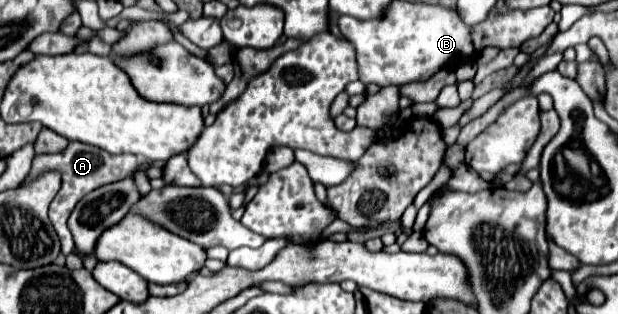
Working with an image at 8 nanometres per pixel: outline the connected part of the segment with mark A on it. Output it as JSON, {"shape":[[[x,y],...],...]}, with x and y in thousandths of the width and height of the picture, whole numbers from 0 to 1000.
{"shape":[[[112,449],[105,481],[95,481],[95,487],[86,487],[86,494],[60,494],[53,506],[53,538],[44,564],[44,576],[60,564],[66,545],[83,545],[83,538],[95,545],[99,570],[102,570],[95,615],[89,621],[89,634],[79,653],[79,697],[83,697],[92,748],[95,748],[102,812],[112,812],[121,793],[115,736],[108,729],[108,697],[112,697],[118,659],[125,653],[125,640],[131,627],[138,627],[144,608],[150,608],[154,596],[202,570],[206,557],[212,557],[218,545],[218,532],[222,532],[222,500],[218,494],[180,494],[180,487],[160,475],[160,468],[138,462],[138,455],[128,455],[128,449]]]}

